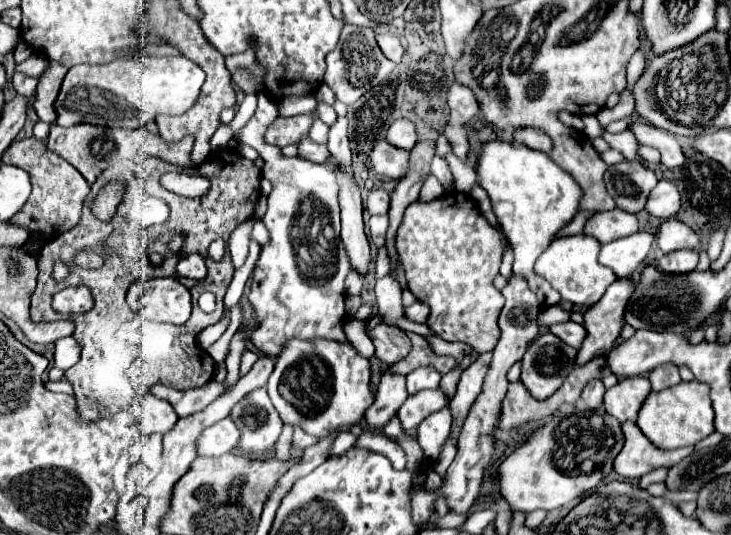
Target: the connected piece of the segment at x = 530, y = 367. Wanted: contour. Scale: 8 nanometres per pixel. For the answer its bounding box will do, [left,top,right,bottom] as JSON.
[521,332,577,398]

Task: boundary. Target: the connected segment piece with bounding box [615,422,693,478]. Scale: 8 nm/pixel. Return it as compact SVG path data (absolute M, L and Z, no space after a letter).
M623 422L621 430L625 434L625 446L615 458L615 472L623 478L641 478L659 466L671 468L693 452L691 446L675 450L661 450L653 446L635 422Z

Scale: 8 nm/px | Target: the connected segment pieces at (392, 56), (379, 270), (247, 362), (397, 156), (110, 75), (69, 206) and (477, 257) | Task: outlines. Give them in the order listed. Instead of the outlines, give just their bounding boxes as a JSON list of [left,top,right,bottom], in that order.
[[377,32,405,64],[375,248,389,280],[241,348,257,376],[369,139,409,180],[55,56,203,128],[2,138,89,242],[397,192,507,352]]

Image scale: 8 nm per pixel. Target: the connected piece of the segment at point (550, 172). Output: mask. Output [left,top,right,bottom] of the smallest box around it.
[475,140,581,308]

